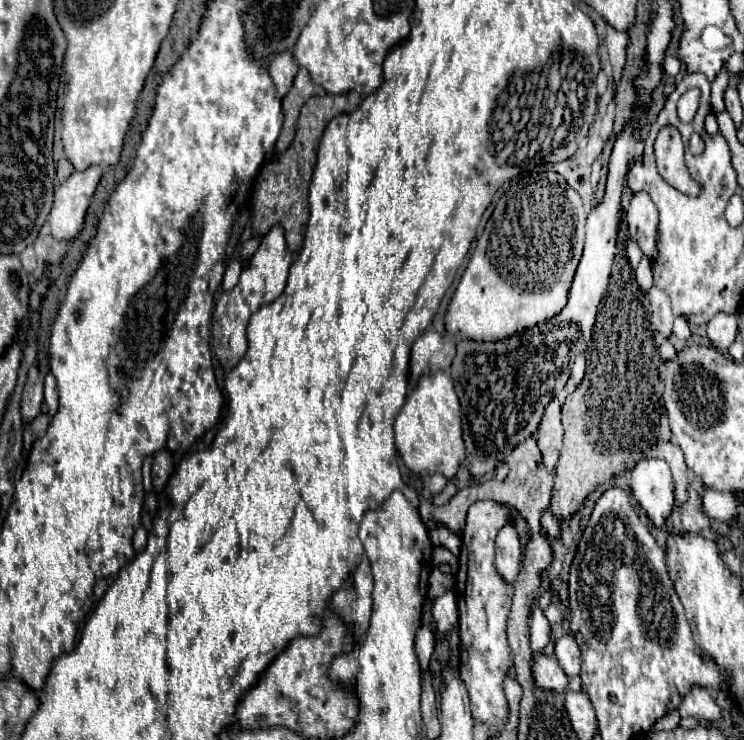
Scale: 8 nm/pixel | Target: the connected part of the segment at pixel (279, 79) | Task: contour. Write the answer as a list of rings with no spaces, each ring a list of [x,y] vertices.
[[[292,50],[272,56],[272,60],[270,60],[270,76],[272,76],[280,96],[284,96],[292,88],[292,80],[296,76],[298,68],[300,66],[296,64],[296,58],[292,56]]]

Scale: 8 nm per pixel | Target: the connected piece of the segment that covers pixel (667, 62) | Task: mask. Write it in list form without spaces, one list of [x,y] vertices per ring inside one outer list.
[[[667,55],[663,61],[663,70],[668,76],[675,77],[681,68],[681,61],[675,57]]]

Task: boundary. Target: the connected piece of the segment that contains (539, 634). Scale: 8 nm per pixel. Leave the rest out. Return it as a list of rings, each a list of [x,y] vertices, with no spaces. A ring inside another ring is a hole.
[[[540,606],[532,608],[532,622],[530,622],[530,648],[534,652],[542,652],[544,646],[550,642],[550,622],[540,610]]]

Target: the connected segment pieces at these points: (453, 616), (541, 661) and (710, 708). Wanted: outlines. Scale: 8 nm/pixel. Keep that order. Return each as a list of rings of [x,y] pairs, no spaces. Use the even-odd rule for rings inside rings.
[[[452,590],[444,592],[440,598],[434,600],[432,604],[432,614],[436,620],[436,634],[442,638],[448,634],[456,622],[458,622],[458,608],[456,608],[456,596]]]
[[[536,654],[532,670],[536,686],[540,686],[542,690],[556,690],[560,694],[568,692],[568,676],[564,676],[564,670],[560,668],[560,664],[556,664],[554,656]]]
[[[700,686],[692,688],[692,690],[684,696],[684,700],[682,700],[678,712],[680,712],[682,718],[688,718],[688,716],[694,716],[696,720],[718,720],[718,718],[720,718],[718,704],[716,704],[716,702],[712,700],[712,696],[710,696],[704,688],[700,688]]]

